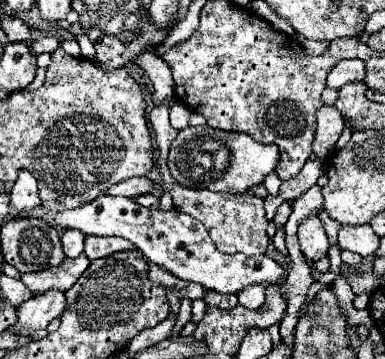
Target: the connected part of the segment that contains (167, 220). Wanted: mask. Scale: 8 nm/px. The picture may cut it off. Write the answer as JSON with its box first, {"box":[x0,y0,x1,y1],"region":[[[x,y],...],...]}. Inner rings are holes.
{"box":[19,195,285,295],"region":[[[99,195],[93,203],[87,203],[85,207],[79,209],[67,209],[63,213],[47,211],[45,207],[35,207],[31,211],[21,211],[19,217],[35,217],[41,219],[53,227],[63,227],[63,229],[79,229],[85,235],[117,235],[127,241],[131,241],[141,253],[171,271],[175,277],[183,281],[193,281],[201,283],[205,289],[229,295],[229,293],[239,293],[249,285],[277,285],[285,269],[269,259],[267,255],[253,255],[247,257],[243,253],[235,255],[225,255],[217,251],[213,245],[209,231],[191,215],[185,215],[177,209],[171,211],[153,211],[137,205],[135,201],[127,197],[111,197],[111,195]]]}

